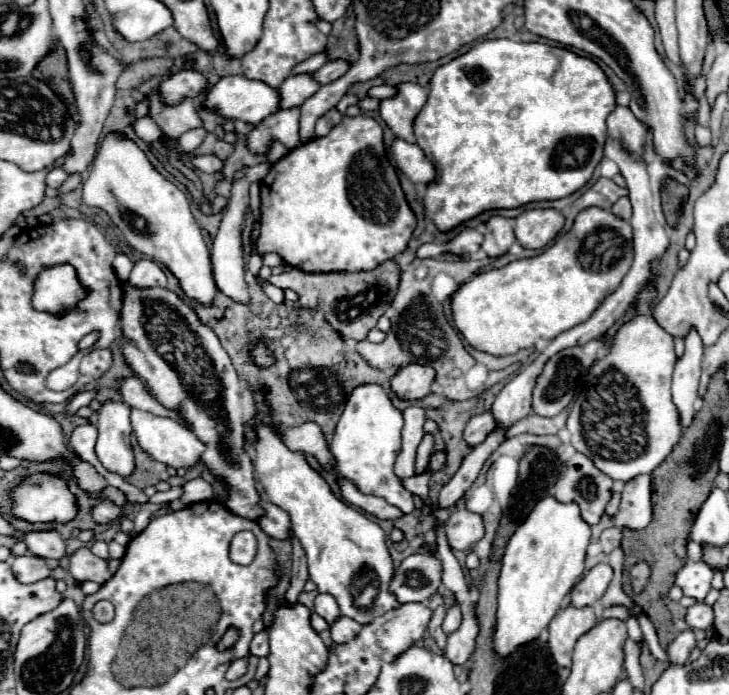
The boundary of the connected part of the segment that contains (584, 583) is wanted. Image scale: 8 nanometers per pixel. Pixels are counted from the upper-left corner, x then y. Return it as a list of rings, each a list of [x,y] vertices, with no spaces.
[[[605,562],[597,564],[595,568],[589,570],[587,576],[581,578],[581,582],[577,582],[571,590],[571,604],[577,606],[577,608],[583,608],[583,606],[593,606],[595,600],[599,600],[609,582],[613,578],[613,568]]]

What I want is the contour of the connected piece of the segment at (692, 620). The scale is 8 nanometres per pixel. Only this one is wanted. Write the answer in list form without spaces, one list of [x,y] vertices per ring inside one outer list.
[[[705,602],[701,604],[695,604],[687,610],[687,616],[685,616],[685,622],[691,626],[691,628],[701,628],[701,630],[709,630],[713,626],[713,608]]]

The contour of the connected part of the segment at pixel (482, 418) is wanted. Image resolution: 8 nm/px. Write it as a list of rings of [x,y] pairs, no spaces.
[[[487,410],[487,412],[483,412],[483,414],[469,420],[469,424],[465,428],[465,442],[469,446],[477,446],[489,436],[489,432],[495,432],[495,430],[497,430],[495,416]]]

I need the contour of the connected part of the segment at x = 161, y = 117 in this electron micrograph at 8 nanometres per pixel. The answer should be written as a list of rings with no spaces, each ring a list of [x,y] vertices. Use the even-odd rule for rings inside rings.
[[[159,94],[151,98],[149,116],[157,122],[157,126],[171,138],[179,138],[183,132],[191,128],[199,128],[203,122],[199,118],[199,110],[189,98],[183,98],[179,104],[165,104]]]

